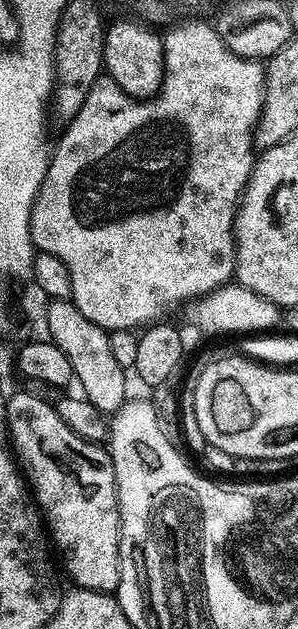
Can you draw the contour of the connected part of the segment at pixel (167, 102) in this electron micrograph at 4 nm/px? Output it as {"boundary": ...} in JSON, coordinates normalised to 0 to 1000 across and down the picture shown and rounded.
{"boundary":[[[594,33],[587,38],[567,40],[547,49],[544,65],[550,68],[550,126],[537,134],[537,143],[527,145],[520,154],[493,159],[443,156],[409,140],[396,140],[396,134],[359,121],[326,124],[322,132],[302,140],[302,146],[289,146],[289,159],[275,165],[275,172],[225,196],[228,200],[215,207],[215,215],[201,219],[201,227],[185,227],[181,237],[171,240],[161,253],[161,272],[141,286],[134,302],[121,308],[121,316],[107,326],[107,342],[101,343],[101,356],[94,366],[107,370],[107,390],[138,404],[164,404],[168,407],[195,407],[195,413],[208,413],[208,420],[221,420],[221,432],[235,432],[235,452],[242,453],[238,480],[262,490],[262,496],[275,496],[275,502],[289,502],[289,509],[302,509],[315,515],[339,518],[346,525],[366,528],[379,525],[436,525],[453,526],[456,518],[466,521],[493,520],[500,515],[534,514],[560,499],[577,499],[601,490],[614,480],[631,480],[641,474],[671,477],[708,467],[715,461],[735,459],[742,455],[762,455],[782,447],[792,432],[792,332],[805,329],[805,318],[819,313],[819,297],[832,294],[832,281],[846,278],[846,266],[852,262],[852,215],[859,211],[859,197],[872,192],[872,175],[886,169],[886,121],[889,107],[852,92],[805,92],[785,83],[772,83],[762,67],[748,67],[732,57],[725,41],[698,35],[611,35]]]}

